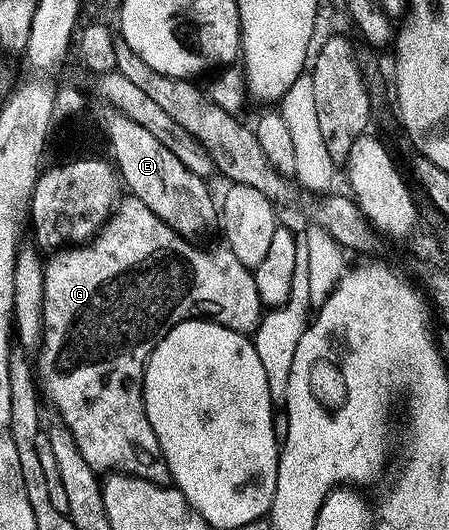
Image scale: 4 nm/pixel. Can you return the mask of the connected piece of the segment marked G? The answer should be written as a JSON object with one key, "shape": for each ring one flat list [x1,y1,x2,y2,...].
{"shape":[[129,195,123,196,121,200,113,208,108,220,102,224,102,228,90,238,89,241,77,246,77,247,63,247,57,251,49,254,48,260,45,262,42,274,44,275,44,291,42,299,42,344,38,346,36,350,36,356,38,356,38,365,36,361,36,381,40,386,41,392,48,400,54,404,54,409,59,413,61,424,66,426,66,430,72,435,72,439,76,443,76,447,80,451,80,455,84,457,84,463,88,463,88,467,95,471,113,471,115,473,126,473,128,476,139,477,140,479,147,480,148,483,169,486,171,484,170,472,168,471,168,463,164,459,164,455,160,451,160,443,156,439,156,431,152,431,152,423,148,423,146,418,146,412,144,411,144,399,142,398,142,376,146,370,146,361,150,358,150,353,156,347,156,343,160,343,160,339,164,335,168,335,168,331,172,331,172,327,176,327,182,321,189,321,191,319,205,319,207,321,215,321,217,325,223,325,228,327,232,331,237,333,244,333,247,335,253,334,259,325,259,321,264,314,264,306,260,299,258,292,256,291,256,283,254,282,254,274,249,269,245,269,244,266,236,259,236,255,232,255,232,251,227,249,225,244,218,243,215,249,201,249,198,243,193,240,187,239,179,235,175,229,168,227,163,221,161,221,156,215,152,215,152,211,148,211,148,207,144,207,144,203,140,203,140,199,131,197]]}

